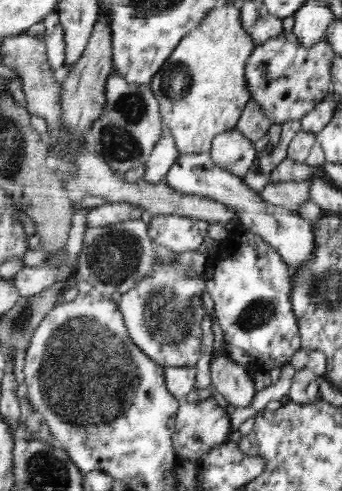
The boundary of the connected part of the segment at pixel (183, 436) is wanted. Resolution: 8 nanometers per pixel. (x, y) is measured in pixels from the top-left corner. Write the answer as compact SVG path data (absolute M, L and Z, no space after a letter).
M215 397L200 402L187 402L182 400L175 420L175 432L173 445L175 453L180 459L197 461L202 459L207 452L211 452L215 446L229 440L232 427L231 420L226 409L219 405Z

